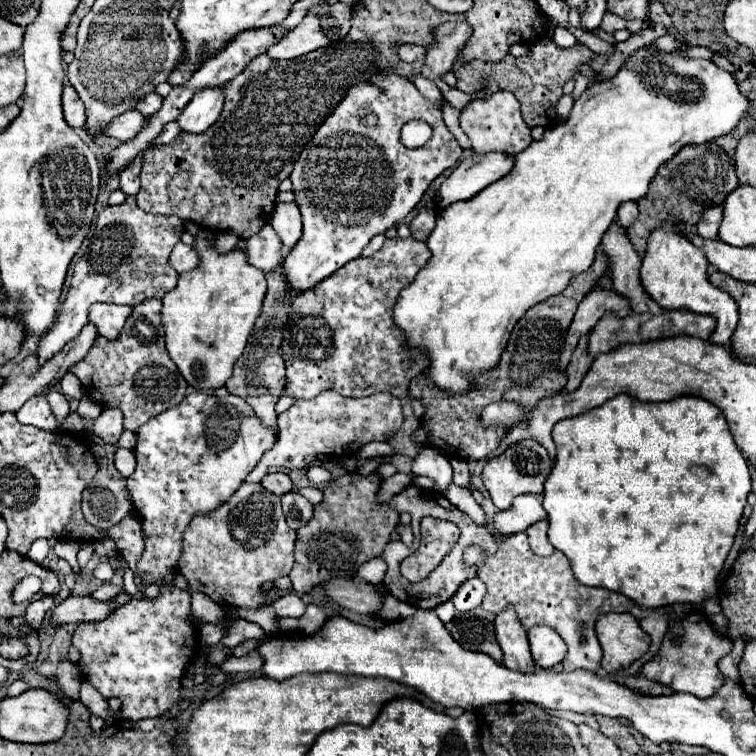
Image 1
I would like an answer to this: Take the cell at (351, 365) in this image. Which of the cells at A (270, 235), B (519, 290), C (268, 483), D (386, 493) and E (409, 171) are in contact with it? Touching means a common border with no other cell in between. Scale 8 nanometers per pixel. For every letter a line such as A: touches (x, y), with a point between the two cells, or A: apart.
A: apart
B: touches (395, 303)
C: apart
D: apart
E: touches (327, 277)

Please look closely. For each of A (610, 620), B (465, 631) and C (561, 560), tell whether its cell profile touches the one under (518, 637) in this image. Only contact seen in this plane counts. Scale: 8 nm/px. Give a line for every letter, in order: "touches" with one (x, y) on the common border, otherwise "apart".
A: apart
B: touches (497, 639)
C: touches (515, 612)

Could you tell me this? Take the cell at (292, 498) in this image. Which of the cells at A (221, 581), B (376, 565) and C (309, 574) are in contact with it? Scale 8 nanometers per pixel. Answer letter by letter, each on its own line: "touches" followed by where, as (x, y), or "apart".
A: touches (285, 517)
B: apart
C: touches (309, 519)

